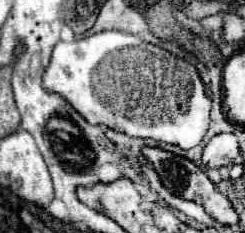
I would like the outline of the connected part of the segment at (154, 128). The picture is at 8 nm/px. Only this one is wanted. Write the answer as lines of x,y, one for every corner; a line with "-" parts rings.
122,31
60,41
44,73
44,87
60,93
92,125
106,125
130,137
154,139
180,149
196,147
212,121
212,97
198,69
186,59

